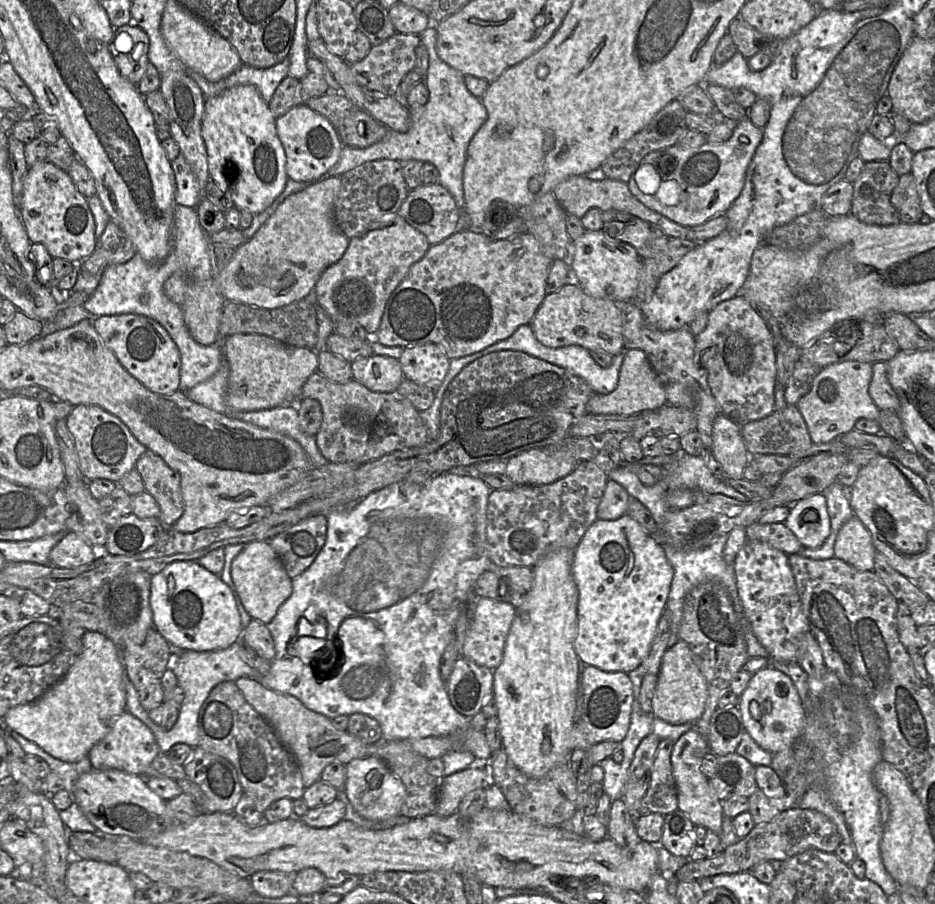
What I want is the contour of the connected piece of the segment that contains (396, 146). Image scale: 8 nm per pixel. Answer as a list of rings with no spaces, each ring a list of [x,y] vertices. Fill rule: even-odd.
[[[431,24],[421,33],[421,43],[429,52],[429,69],[425,77],[429,99],[423,106],[408,108],[410,127],[406,132],[389,129],[384,138],[366,148],[343,145],[337,163],[326,173],[328,177],[340,176],[366,162],[390,159],[405,163],[419,160],[433,164],[439,172],[439,180],[462,211],[465,205],[463,191],[463,169],[469,143],[487,120],[487,110],[481,98],[475,96],[467,85],[466,76],[444,62],[437,51],[436,25]]]

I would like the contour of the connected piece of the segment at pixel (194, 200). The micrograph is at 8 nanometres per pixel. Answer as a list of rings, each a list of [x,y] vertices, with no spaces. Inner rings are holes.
[[[181,153],[170,163],[175,177],[176,205],[196,208],[200,202],[200,187],[191,168]]]

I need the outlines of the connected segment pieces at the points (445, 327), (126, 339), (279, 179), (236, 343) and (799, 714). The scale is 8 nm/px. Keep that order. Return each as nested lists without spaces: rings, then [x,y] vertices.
[[[458,230],[431,245],[424,257],[411,266],[390,295],[373,337],[385,346],[402,348],[436,344],[449,360],[479,352],[508,338],[520,325],[531,322],[547,295],[546,281],[552,262],[531,233],[496,240],[477,230]]]
[[[120,314],[99,316],[93,321],[93,326],[124,369],[150,391],[171,394],[179,390],[180,352],[158,322],[138,314]]]
[[[237,85],[217,96],[205,98],[201,135],[207,153],[209,177],[233,201],[235,208],[255,215],[269,207],[281,194],[288,180],[285,151],[277,136],[276,119],[255,86]]]
[[[235,334],[225,338],[223,353],[229,364],[226,391],[227,406],[249,412],[294,405],[303,385],[318,367],[318,353],[313,349],[290,346],[258,334]]]
[[[766,666],[754,671],[737,704],[744,727],[764,750],[775,754],[794,746],[805,728],[805,711],[799,693],[783,672]]]

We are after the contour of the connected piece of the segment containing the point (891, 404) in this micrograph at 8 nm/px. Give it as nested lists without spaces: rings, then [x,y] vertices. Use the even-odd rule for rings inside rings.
[[[872,363],[872,379],[869,394],[880,410],[897,412],[900,401],[888,379],[888,363]]]

